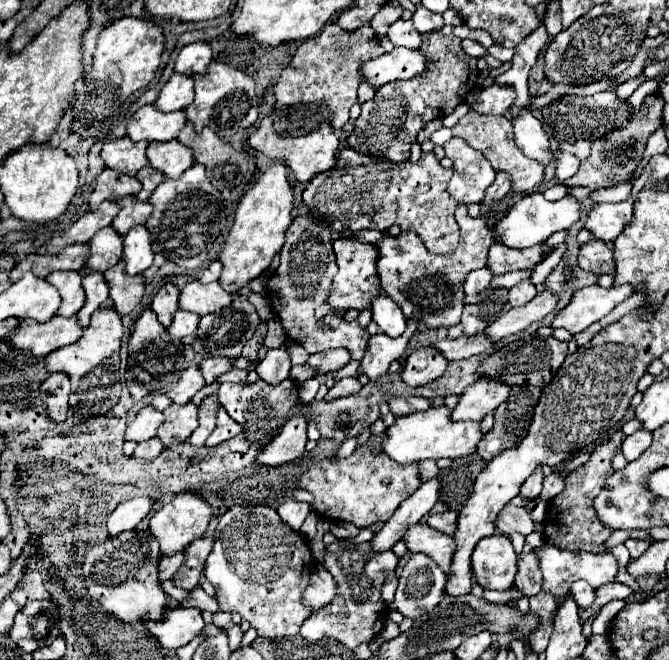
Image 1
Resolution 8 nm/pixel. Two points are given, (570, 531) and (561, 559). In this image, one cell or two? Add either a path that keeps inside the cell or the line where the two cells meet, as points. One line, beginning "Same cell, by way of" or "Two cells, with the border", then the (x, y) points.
Two cells, with the border (545, 543), (552, 544), (552, 546), (557, 546), (558, 548), (564, 550), (571, 550), (574, 552), (586, 551), (600, 553), (605, 552), (606, 550)

